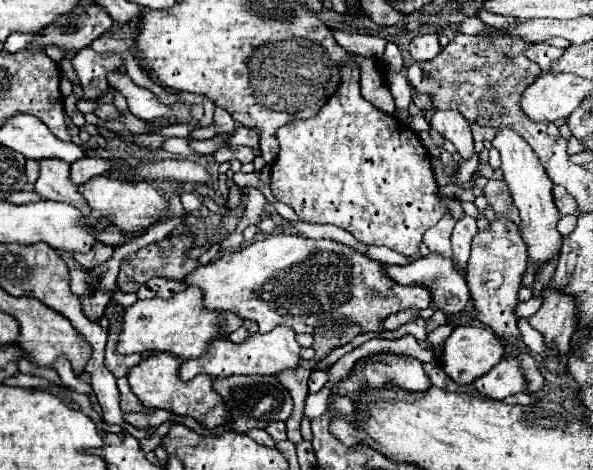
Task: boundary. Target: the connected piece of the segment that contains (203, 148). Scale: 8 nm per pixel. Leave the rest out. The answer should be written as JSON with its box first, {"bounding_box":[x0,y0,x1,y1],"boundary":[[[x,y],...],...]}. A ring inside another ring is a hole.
{"bounding_box":[187,135,226,154],"boundary":[[[224,135],[203,141],[189,140],[189,138],[187,138],[189,146],[191,146],[191,148],[200,154],[213,154],[215,151],[225,145],[225,140],[226,136]]]}

